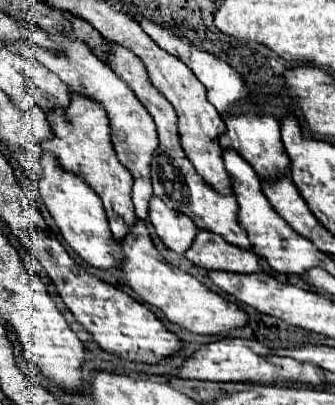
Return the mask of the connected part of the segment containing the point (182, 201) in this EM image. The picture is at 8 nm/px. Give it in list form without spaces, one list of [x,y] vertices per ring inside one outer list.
[[[112,45],[112,49],[116,49],[116,61],[112,61],[112,69],[116,73],[120,73],[120,77],[136,93],[140,103],[146,105],[146,109],[152,115],[152,119],[156,123],[156,129],[158,129],[160,145],[158,145],[156,153],[152,155],[154,195],[160,197],[170,209],[190,217],[198,229],[212,231],[212,233],[224,237],[230,245],[250,251],[252,243],[248,241],[244,229],[238,223],[238,215],[236,215],[238,213],[238,203],[236,203],[236,199],[232,195],[224,197],[224,195],[216,193],[212,187],[204,185],[204,179],[192,169],[188,157],[184,157],[184,153],[180,149],[178,133],[176,133],[176,113],[174,113],[172,105],[168,105],[168,101],[164,101],[164,97],[160,97],[160,93],[156,93],[156,89],[152,89],[152,83],[148,81],[148,73],[144,73],[144,65],[140,65],[140,61],[136,61],[136,57],[132,57],[128,53],[128,49],[120,49],[120,45]]]

